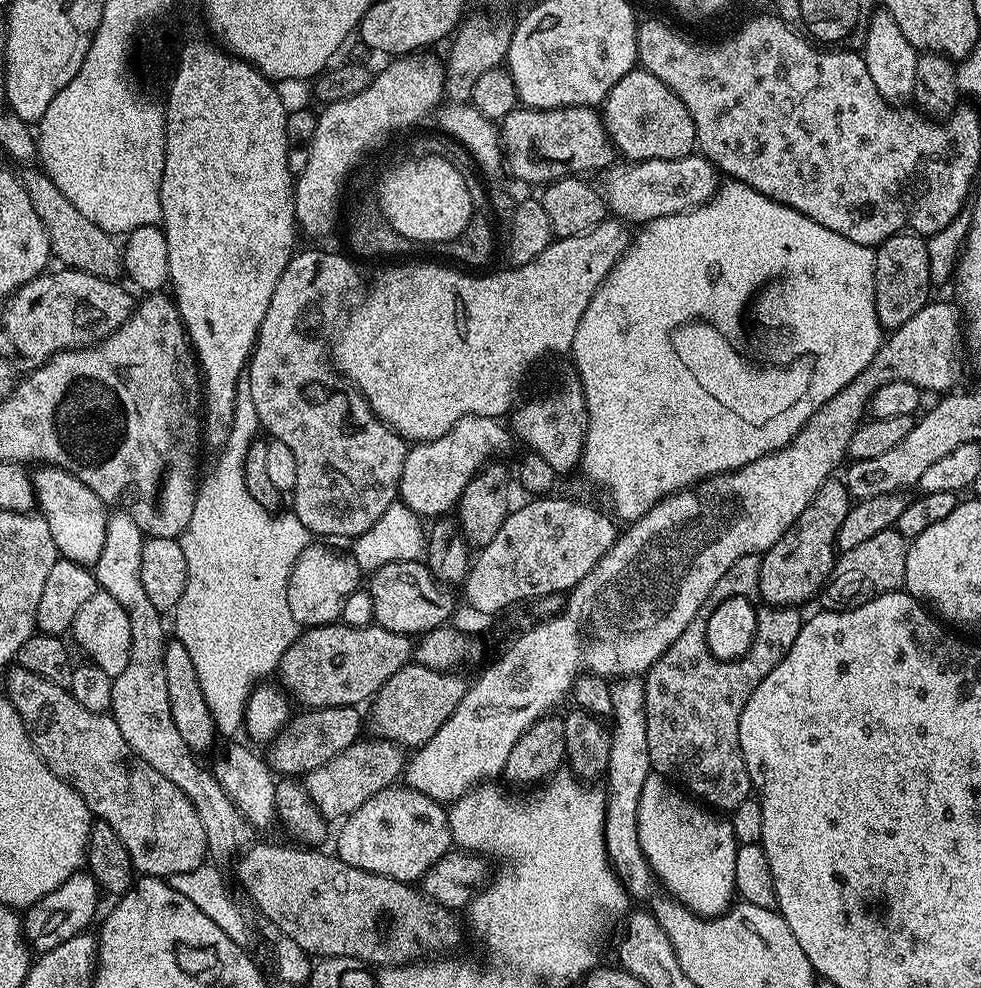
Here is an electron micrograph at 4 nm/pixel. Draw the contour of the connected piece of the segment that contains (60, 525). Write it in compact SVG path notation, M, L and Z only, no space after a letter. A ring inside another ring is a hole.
M51 466L37 468L40 469L36 472L36 481L30 484L30 488L36 493L36 503L50 526L59 555L76 564L95 565L102 554L102 542L106 542L109 513L104 501L94 494L94 490L90 490L90 486L86 486L86 482L78 482L78 478L66 470Z

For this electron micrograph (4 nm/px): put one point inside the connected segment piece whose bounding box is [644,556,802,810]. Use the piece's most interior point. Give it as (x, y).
(694, 701)

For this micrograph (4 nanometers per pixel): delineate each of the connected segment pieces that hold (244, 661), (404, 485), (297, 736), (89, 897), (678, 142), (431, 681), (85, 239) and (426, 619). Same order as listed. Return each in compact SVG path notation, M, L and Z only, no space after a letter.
M241 382L236 387L236 405L234 406L234 422L230 426L228 440L219 449L216 465L208 477L199 481L194 502L194 514L190 514L190 522L186 530L178 537L182 546L182 554L186 558L186 590L182 590L182 598L176 603L175 639L186 646L190 658L194 658L194 670L198 674L198 686L202 690L202 698L206 698L206 706L212 720L216 723L217 733L221 737L232 736L241 731L244 720L244 707L248 695L257 684L277 671L282 654L298 635L298 625L287 605L287 582L291 568L296 559L310 544L310 534L302 522L298 522L296 513L291 510L273 514L264 508L250 494L244 485L244 454L245 449L257 439L261 431L258 410L254 410L254 402L250 398L250 386Z
M467 416L462 418L442 438L416 442L409 447L400 479L399 503L421 518L440 518L457 507L460 496L473 476L493 459L492 456L504 444L506 428L499 419L491 416Z
M313 708L297 711L267 745L269 769L273 773L280 772L276 774L284 778L300 778L330 762L330 758L342 754L346 746L361 739L358 713L356 708Z
M81 870L73 874L65 875L64 881L50 894L46 894L38 902L34 902L22 916L24 926L24 939L37 953L54 950L66 942L66 938L72 938L85 931L88 923L96 916L96 903L102 897L101 889L98 887L94 877L87 871Z
M639 66L632 69L612 87L610 94L602 105L604 126L608 135L612 138L612 147L617 153L620 152L628 162L637 160L673 160L674 158L686 158L697 151L696 131L694 130L694 118L690 118L690 110L670 90L670 86L663 84L654 74L650 74L645 68Z
M409 662L382 685L371 701L372 728L382 740L392 740L405 750L421 748L454 714L458 702L468 692L469 681L463 680L456 670L441 670L425 664Z
M24 166L18 172L22 186L26 190L26 194L30 194L30 202L34 205L34 211L38 214L38 218L42 218L42 226L46 230L48 240L52 243L52 256L60 259L59 262L66 268L77 268L79 272L86 274L94 274L100 276L104 280L116 280L122 272L122 252L115 244L113 237L107 232L103 232L98 226L94 226L94 222L90 222L90 218L85 218L80 211L76 209L70 202L70 198L66 198L66 194L62 194L62 190L58 190L58 186L54 186L54 182L39 167Z
M395 560L394 562L386 562L381 568L378 568L375 572L371 573L369 580L372 581L370 581L369 584L366 584L366 589L370 598L373 600L373 621L379 624L381 628L394 630L394 634L402 634L403 636L416 638L423 633L432 632L436 628L443 628L451 621L448 619L451 618L452 611L456 608L456 600L452 597L453 589L448 586L442 587L440 581L434 578L434 574L428 568L427 563L421 562L420 560Z

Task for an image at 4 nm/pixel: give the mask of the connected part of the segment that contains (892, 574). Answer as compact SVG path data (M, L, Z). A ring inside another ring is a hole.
M887 528L882 530L882 534L874 534L874 538L866 538L866 542L854 546L854 550L840 552L830 578L820 591L819 607L830 612L845 612L846 609L857 608L876 596L903 589L908 545L909 541L904 539L901 532Z

